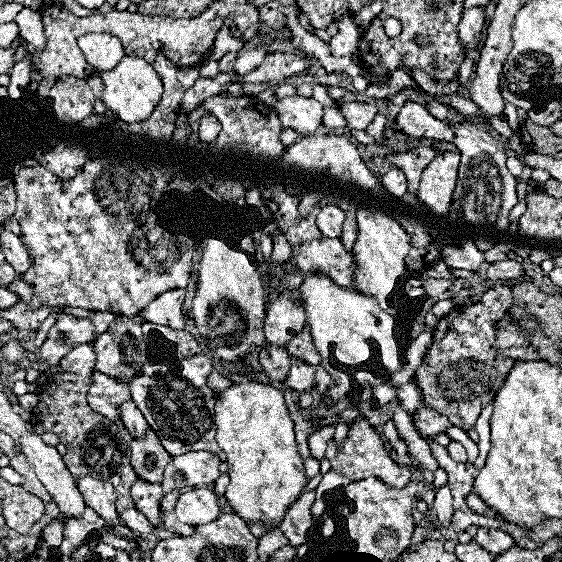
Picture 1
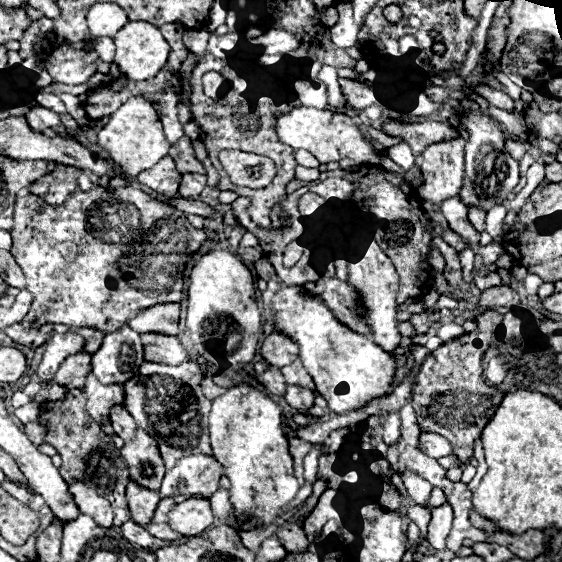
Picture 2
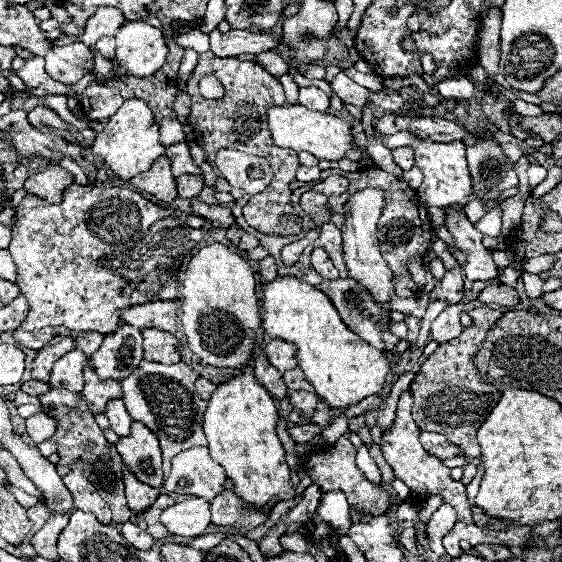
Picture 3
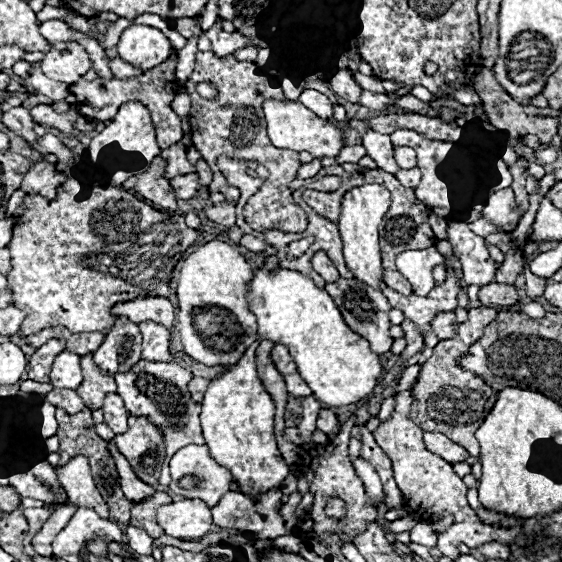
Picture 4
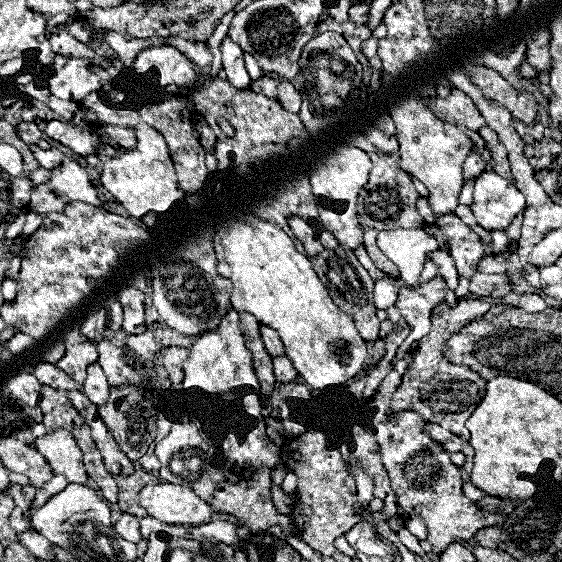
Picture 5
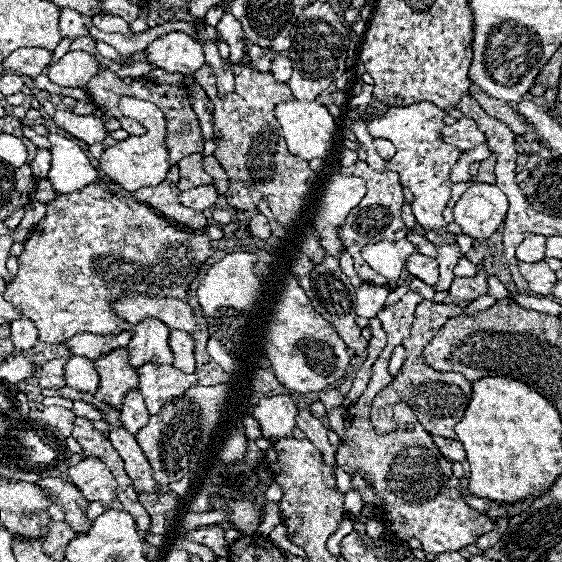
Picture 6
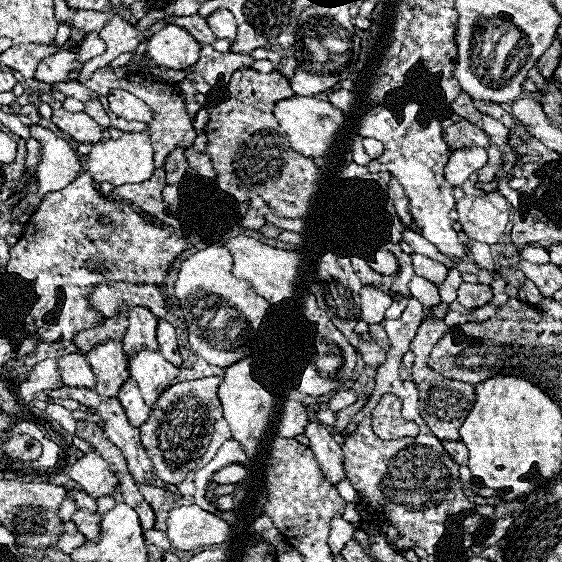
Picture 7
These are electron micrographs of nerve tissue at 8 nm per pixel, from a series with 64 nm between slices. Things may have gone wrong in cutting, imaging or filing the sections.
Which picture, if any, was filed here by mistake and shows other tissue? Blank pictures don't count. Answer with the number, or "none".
none

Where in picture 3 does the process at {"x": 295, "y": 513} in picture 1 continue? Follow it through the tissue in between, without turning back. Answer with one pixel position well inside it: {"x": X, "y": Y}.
{"x": 296, "y": 543}

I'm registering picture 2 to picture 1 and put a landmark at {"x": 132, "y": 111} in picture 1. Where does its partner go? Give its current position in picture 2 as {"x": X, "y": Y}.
{"x": 140, "y": 71}

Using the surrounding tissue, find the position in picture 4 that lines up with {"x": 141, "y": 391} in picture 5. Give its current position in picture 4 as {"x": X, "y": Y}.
{"x": 156, "y": 414}

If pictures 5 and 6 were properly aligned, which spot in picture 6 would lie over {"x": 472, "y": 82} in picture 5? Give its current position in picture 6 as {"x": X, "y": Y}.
{"x": 476, "y": 108}

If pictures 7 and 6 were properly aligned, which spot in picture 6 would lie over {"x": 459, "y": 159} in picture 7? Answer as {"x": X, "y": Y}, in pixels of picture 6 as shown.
{"x": 461, "y": 158}

